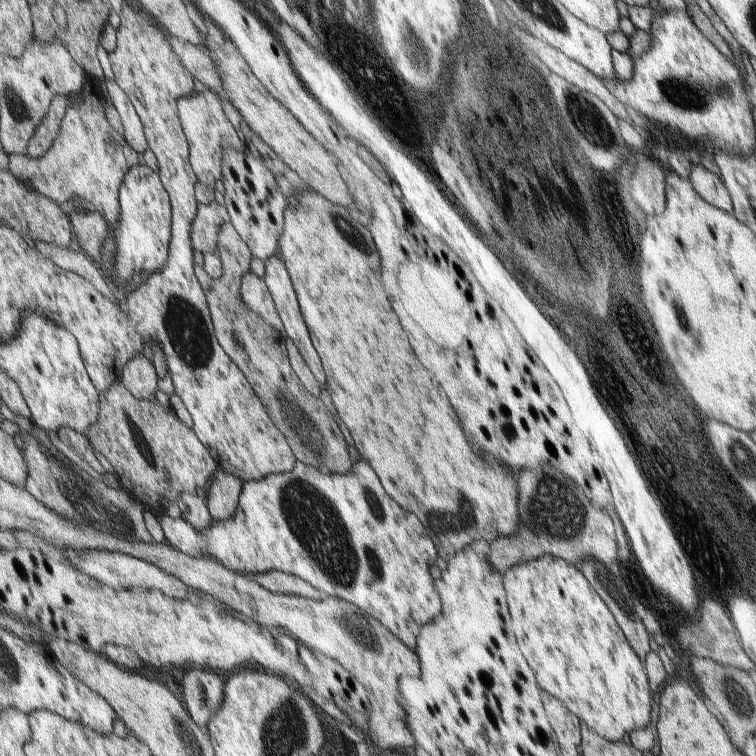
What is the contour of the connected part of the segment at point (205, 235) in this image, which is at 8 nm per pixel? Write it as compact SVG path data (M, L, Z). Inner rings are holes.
M215 200L210 204L199 204L199 214L195 217L192 247L201 253L216 253L217 239L222 224L229 223L229 215L224 206Z

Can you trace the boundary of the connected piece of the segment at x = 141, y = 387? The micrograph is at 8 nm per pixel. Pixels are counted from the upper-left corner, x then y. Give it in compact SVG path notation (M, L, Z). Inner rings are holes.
M140 353L125 368L122 382L136 398L152 399L158 388L158 378L150 360Z

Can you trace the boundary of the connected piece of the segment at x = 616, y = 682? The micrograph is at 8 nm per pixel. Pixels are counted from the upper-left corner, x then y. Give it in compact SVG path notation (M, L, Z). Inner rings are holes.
M543 555L512 566L502 576L502 582L517 644L528 664L532 664L540 689L559 699L584 726L608 741L622 741L626 734L649 726L652 694L644 660L620 629L614 611L576 564Z

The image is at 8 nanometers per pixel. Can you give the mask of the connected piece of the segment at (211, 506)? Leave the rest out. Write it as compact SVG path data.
M218 468L207 489L206 505L214 521L231 519L235 514L243 482Z

